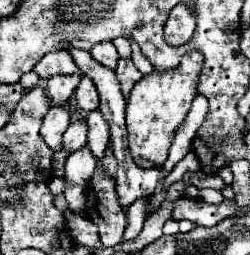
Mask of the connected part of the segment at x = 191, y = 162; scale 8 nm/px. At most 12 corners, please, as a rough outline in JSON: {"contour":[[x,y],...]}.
{"contour":[[189,152],[167,176],[165,184],[173,184],[187,170],[197,168],[199,162]]}

